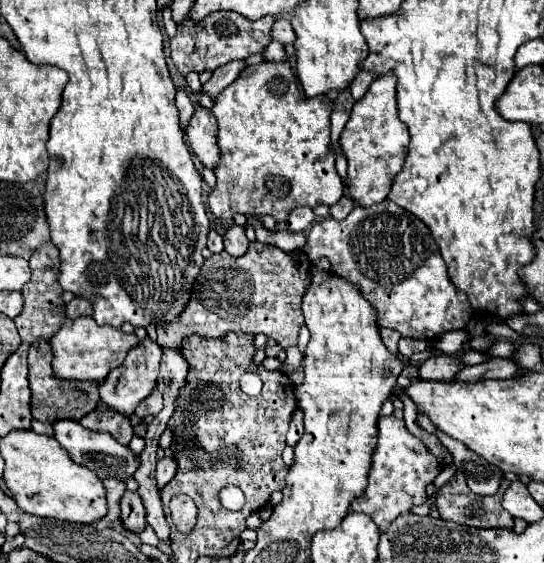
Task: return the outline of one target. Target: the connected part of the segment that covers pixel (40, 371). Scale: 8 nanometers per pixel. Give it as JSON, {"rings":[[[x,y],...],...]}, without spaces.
{"rings":[[[39,339],[29,349],[29,387],[31,387],[31,415],[33,419],[41,423],[57,423],[61,419],[79,421],[87,413],[91,413],[97,407],[99,391],[97,385],[91,385],[89,381],[59,381],[53,375],[51,369],[51,347],[49,341]]]}

